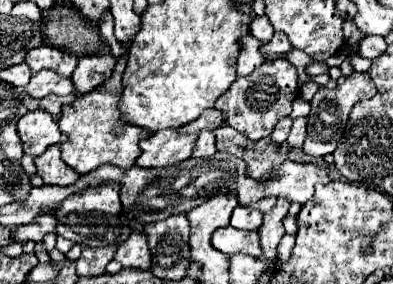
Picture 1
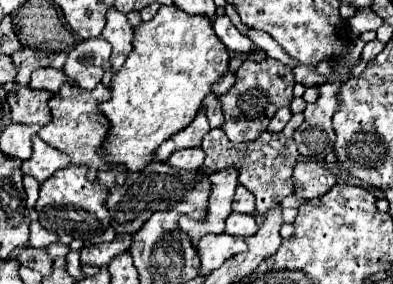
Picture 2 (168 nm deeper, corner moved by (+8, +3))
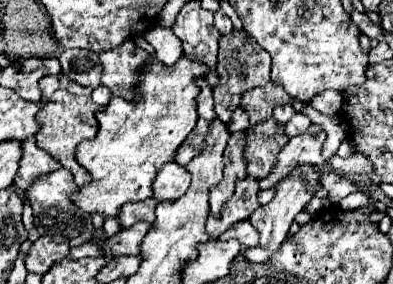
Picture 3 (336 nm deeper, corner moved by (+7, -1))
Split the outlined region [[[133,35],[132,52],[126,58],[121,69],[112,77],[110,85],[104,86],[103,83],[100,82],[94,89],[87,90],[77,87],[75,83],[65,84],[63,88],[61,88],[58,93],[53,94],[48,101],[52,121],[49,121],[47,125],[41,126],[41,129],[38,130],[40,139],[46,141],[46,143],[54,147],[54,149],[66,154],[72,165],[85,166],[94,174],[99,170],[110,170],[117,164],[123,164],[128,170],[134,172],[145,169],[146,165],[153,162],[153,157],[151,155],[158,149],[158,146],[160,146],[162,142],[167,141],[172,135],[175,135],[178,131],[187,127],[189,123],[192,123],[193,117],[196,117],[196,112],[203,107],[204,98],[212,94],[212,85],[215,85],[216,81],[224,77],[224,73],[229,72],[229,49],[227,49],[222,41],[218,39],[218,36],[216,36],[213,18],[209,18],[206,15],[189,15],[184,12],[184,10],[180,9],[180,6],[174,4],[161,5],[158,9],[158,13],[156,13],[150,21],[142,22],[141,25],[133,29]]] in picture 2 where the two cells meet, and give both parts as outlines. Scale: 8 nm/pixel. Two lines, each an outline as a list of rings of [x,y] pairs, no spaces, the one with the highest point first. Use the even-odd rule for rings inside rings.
[[[161,5],[150,21],[133,29],[133,49],[124,65],[115,73],[109,85],[109,101],[100,102],[99,111],[110,121],[106,143],[101,150],[106,161],[123,164],[131,171],[145,169],[153,162],[151,156],[162,142],[192,123],[196,112],[203,107],[203,100],[212,94],[212,85],[229,72],[229,49],[214,31],[214,20],[206,15],[189,15],[177,5]]]
[[[101,82],[92,90],[77,87],[75,83],[65,84],[48,101],[52,121],[38,130],[40,139],[66,154],[72,165],[85,166],[94,174],[99,170],[110,170],[113,164],[106,161],[101,150],[107,141],[111,126],[104,113],[99,111],[100,102],[109,101],[110,96],[109,86],[104,86]]]

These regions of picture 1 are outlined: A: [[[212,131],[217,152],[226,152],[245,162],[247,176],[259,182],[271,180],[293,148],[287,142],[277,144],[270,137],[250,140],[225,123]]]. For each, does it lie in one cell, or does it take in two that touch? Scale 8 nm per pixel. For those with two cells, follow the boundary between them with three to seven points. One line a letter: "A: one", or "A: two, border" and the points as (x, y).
A: one

